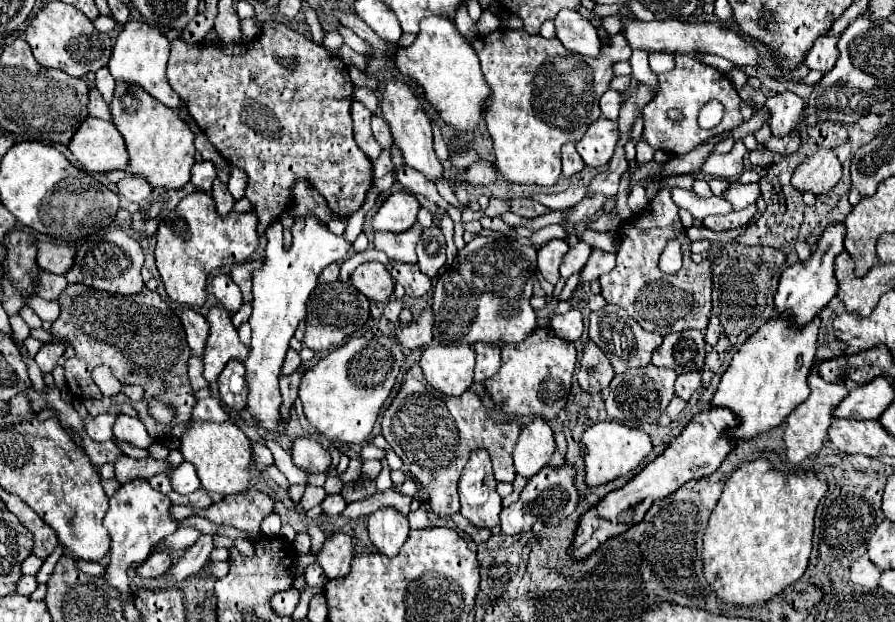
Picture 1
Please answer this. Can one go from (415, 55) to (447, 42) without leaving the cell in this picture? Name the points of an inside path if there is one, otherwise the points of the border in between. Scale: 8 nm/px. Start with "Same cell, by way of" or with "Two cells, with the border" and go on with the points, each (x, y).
Same cell, by way of (428, 45)

